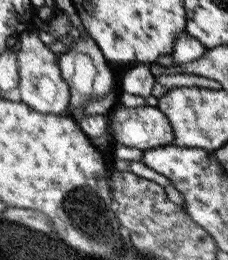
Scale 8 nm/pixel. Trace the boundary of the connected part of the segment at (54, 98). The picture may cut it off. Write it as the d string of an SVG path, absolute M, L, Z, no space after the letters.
M36 31L24 32L19 36L21 48L16 52L18 59L18 83L21 101L41 113L63 114L70 105L71 91L63 79L59 67L59 55L52 53Z

